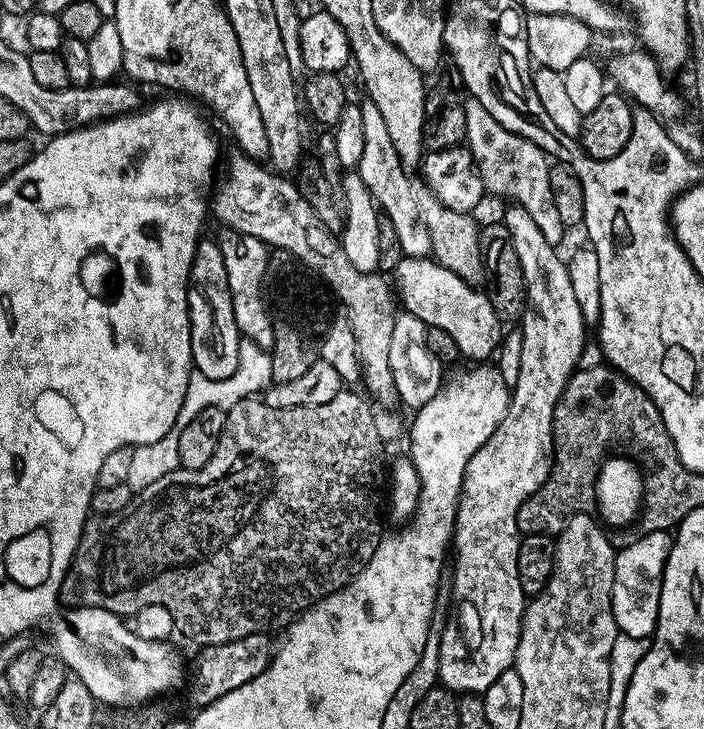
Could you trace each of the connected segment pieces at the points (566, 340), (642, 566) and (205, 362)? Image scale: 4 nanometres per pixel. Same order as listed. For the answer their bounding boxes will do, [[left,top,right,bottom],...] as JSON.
[[439,206,586,694],[612,530,673,638],[188,239,242,380]]

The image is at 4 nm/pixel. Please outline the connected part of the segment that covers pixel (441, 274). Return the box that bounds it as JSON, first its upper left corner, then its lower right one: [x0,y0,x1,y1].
[394,256,502,362]

